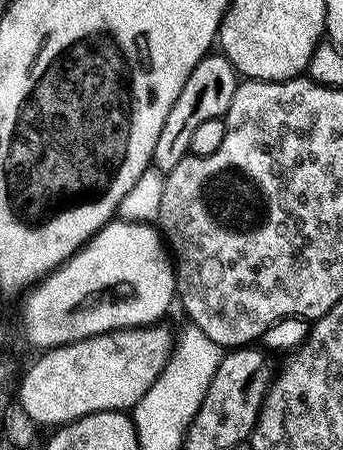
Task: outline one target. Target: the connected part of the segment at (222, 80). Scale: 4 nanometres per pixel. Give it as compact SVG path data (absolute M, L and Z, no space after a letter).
M210 52L201 59L201 63L187 76L187 84L183 84L183 92L179 92L179 100L171 104L171 112L167 112L167 120L163 120L163 132L159 132L159 140L155 140L152 169L168 172L179 164L179 160L189 157L191 135L195 128L203 124L203 120L224 118L229 111L231 100L239 88L239 75L233 65L220 52Z

